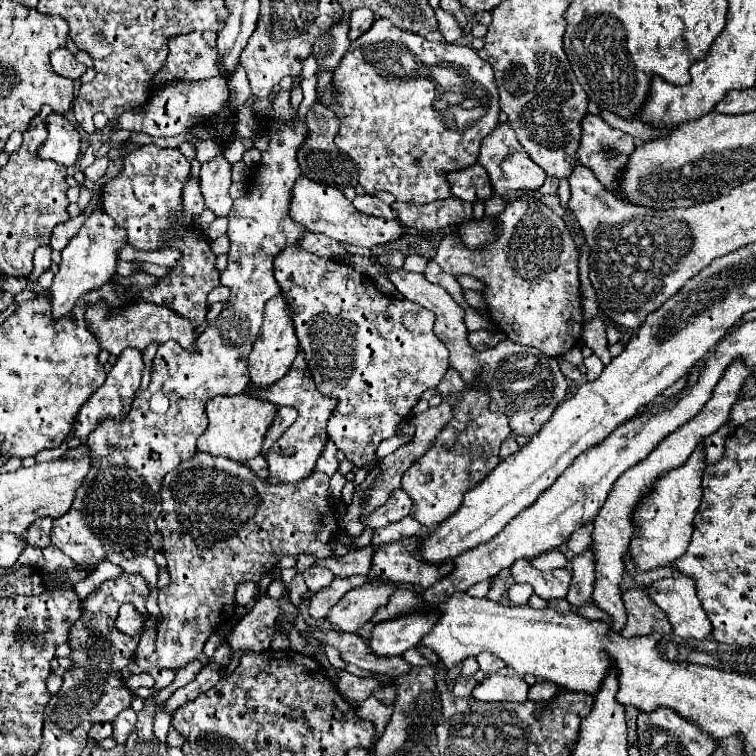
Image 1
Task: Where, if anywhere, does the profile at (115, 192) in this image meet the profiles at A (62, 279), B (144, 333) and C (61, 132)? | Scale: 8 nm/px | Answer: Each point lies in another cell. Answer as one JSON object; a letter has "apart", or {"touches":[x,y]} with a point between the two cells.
{"A":{"touches":[115,223]},"B":{"touches":[168,308]},"C":"apart"}

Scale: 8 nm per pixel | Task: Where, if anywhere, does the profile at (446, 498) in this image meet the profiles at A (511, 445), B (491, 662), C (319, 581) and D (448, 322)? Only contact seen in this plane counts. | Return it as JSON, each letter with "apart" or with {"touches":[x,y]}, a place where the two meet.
{"A":{"touches":[501,444]},"B":"apart","C":"apart","D":{"touches":[489,408]}}

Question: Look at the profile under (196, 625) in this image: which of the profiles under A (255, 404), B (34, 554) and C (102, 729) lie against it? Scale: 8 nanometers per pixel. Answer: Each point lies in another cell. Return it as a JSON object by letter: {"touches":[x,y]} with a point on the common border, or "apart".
{"A":{"touches":[220,455]},"B":"apart","C":"apart"}

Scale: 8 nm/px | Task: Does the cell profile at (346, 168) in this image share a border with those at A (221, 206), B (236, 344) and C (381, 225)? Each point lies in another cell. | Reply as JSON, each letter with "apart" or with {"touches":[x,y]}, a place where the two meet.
{"A":"apart","B":{"touches":[300,147]},"C":{"touches":[321,182]}}

